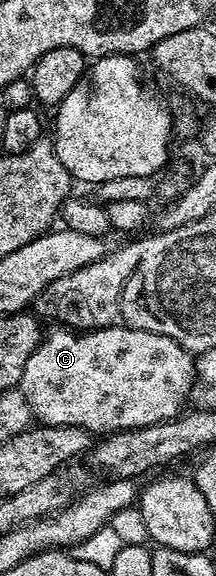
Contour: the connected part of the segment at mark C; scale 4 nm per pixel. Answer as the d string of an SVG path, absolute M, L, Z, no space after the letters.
M96 327L87 329L84 335L74 335L71 331L51 331L40 338L37 349L33 349L33 353L29 357L29 361L25 361L25 369L23 376L19 382L23 396L29 401L32 416L40 424L46 425L77 425L81 429L92 433L114 433L116 431L128 431L134 427L148 427L154 423L163 423L166 419L174 419L176 415L184 410L183 402L189 399L193 388L196 386L197 376L195 373L195 359L192 352L187 351L181 345L177 345L175 341L169 337L161 337L157 333L149 333L141 329L133 329L132 327Z

